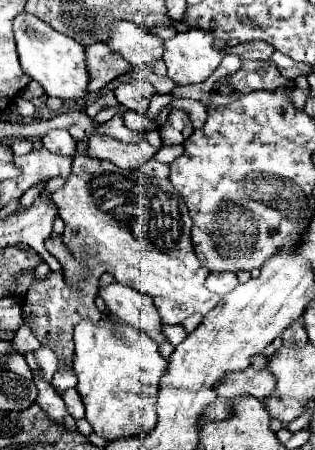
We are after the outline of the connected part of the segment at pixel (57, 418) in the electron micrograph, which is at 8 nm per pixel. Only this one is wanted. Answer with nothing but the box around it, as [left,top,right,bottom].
[24,351,66,425]

